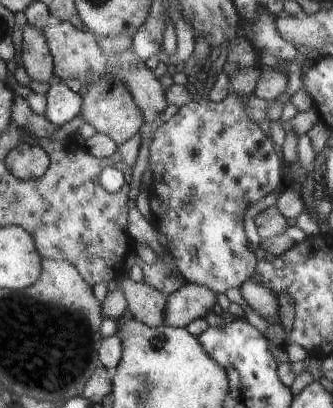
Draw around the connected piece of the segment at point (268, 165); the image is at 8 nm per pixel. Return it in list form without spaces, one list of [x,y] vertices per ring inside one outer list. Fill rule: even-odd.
[[[235,92],[230,94],[221,102],[212,101],[209,98],[203,98],[200,101],[191,101],[189,104],[178,108],[177,113],[167,122],[163,122],[161,126],[155,130],[149,144],[149,167],[154,170],[154,183],[151,185],[151,202],[153,204],[151,210],[151,224],[155,228],[159,228],[171,242],[171,256],[175,262],[175,267],[183,276],[183,279],[189,283],[195,283],[205,288],[211,288],[215,293],[225,293],[229,288],[241,288],[243,284],[249,282],[253,278],[255,272],[255,256],[247,250],[245,246],[245,234],[243,234],[243,226],[241,220],[244,221],[243,212],[249,204],[259,202],[261,198],[265,198],[270,192],[275,193],[275,188],[281,182],[281,164],[279,164],[279,156],[273,150],[271,140],[261,132],[261,128],[255,124],[255,120],[251,120],[247,113],[247,100],[249,96],[240,96]]]

